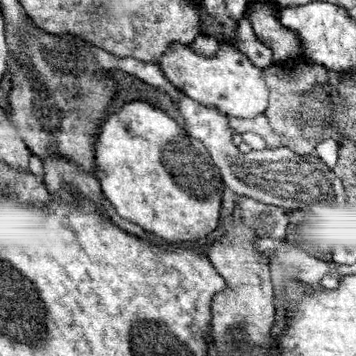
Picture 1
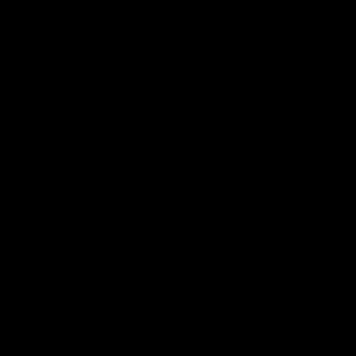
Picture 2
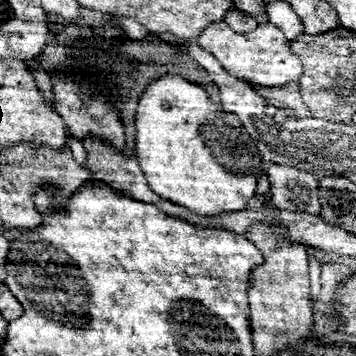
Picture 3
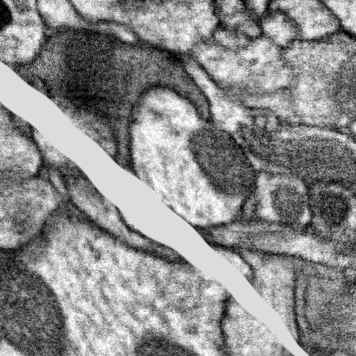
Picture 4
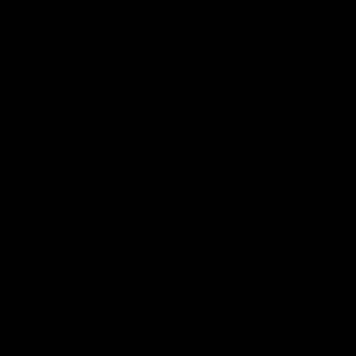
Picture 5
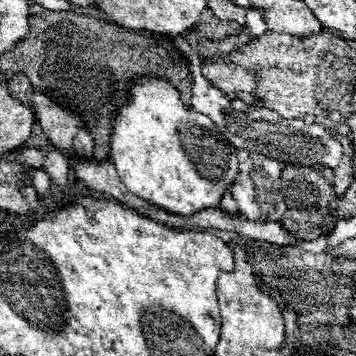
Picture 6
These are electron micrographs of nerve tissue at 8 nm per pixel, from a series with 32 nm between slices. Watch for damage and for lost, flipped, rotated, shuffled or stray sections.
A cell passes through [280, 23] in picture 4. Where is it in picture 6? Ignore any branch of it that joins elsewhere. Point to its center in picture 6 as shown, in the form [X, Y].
[254, 19]

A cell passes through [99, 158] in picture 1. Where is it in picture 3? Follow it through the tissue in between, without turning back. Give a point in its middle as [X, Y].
[192, 153]

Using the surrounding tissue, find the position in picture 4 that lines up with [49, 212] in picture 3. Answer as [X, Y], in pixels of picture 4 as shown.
[27, 233]

